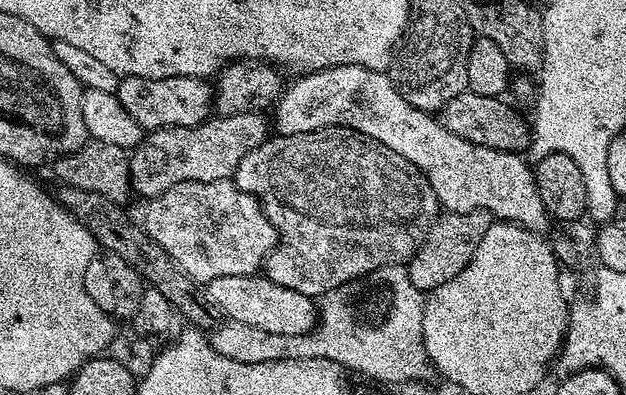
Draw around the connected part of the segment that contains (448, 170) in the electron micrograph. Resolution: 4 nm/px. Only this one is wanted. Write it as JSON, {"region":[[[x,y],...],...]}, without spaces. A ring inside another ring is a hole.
{"region":[[[334,66],[309,72],[293,81],[289,88],[287,85],[281,91],[280,99],[274,105],[274,128],[279,135],[349,128],[358,136],[372,138],[405,165],[428,176],[427,191],[436,195],[437,202],[448,214],[489,212],[497,221],[517,224],[527,230],[535,229],[540,216],[545,215],[532,182],[532,168],[523,160],[523,155],[496,152],[450,134],[433,115],[427,116],[423,107],[411,104],[383,71],[360,66]]]}

